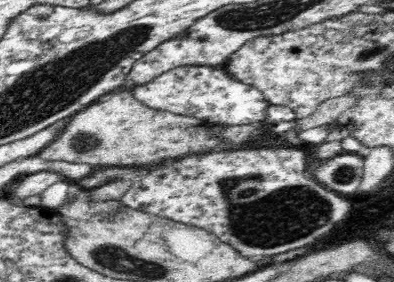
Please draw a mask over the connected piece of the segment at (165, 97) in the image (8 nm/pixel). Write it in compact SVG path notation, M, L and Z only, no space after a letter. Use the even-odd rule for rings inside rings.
M182 66L170 70L164 75L158 76L158 78L154 78L154 80L150 80L144 86L130 89L130 92L138 101L150 108L165 110L174 114L188 115L207 124L223 124L224 126L266 121L265 110L267 106L271 105L257 88L232 78L225 70L206 66Z

